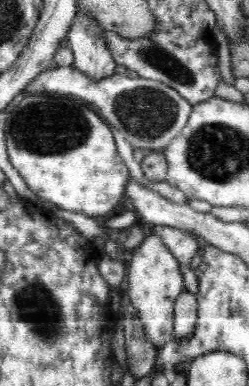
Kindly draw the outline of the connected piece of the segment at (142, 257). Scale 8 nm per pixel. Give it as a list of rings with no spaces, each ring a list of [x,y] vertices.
[[[150,235],[135,248],[127,270],[130,304],[136,308],[144,334],[157,348],[162,347],[174,335],[174,306],[183,292],[183,275],[178,260],[157,235]]]

